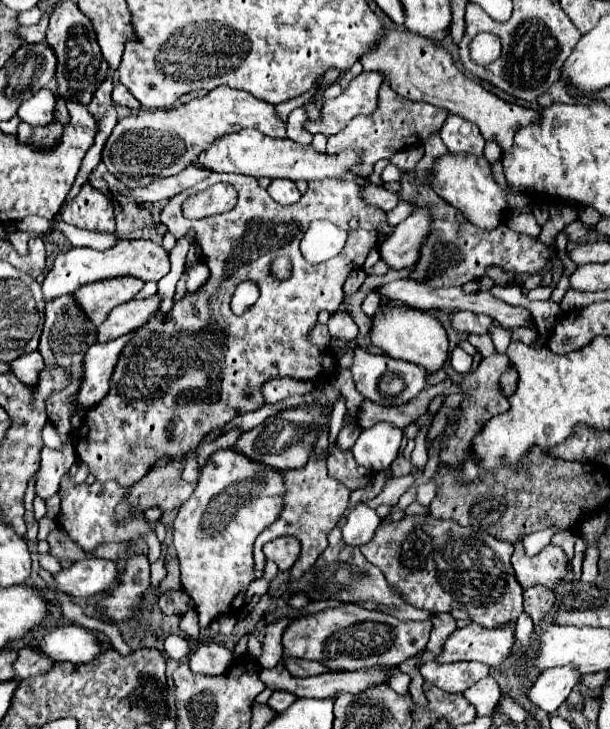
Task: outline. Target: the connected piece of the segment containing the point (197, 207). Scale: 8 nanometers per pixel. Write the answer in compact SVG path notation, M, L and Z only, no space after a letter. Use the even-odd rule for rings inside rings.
M215 184L183 202L183 216L189 220L215 216L233 210L237 204L237 190L229 184Z

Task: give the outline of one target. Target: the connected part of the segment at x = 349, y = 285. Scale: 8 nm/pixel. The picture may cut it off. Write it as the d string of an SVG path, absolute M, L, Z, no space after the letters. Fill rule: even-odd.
M362 270L353 271L350 274L344 284L343 290L346 295L352 295L357 292L361 285L364 283L367 275Z

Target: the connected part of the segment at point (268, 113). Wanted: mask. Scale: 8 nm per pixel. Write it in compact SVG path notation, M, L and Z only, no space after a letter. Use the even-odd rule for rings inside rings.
M219 86L189 104L181 104L171 110L141 110L119 120L105 142L101 160L127 188L139 188L149 180L175 176L195 160L195 154L207 150L207 146L223 134L239 132L241 128L257 128L261 134L271 138L287 138L285 126L279 124L279 118L275 118L273 112L275 106L259 102L245 90Z

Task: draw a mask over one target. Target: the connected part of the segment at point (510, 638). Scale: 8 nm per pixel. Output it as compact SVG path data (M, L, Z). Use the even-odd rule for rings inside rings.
M469 622L463 628L457 628L443 650L435 660L439 664L449 662L483 662L487 666L497 666L505 658L511 656L511 648L515 644L515 624L499 630L487 630L475 622Z

